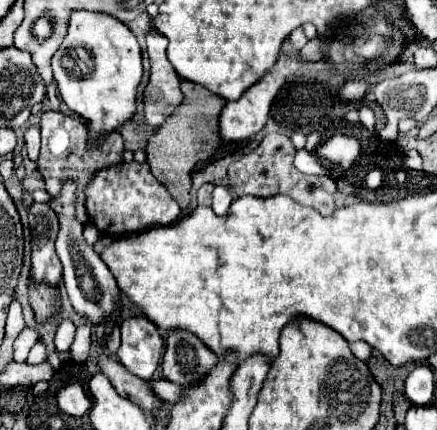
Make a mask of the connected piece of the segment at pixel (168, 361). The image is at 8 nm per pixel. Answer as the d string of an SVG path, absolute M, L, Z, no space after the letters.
M170 330L166 340L166 352L164 352L164 376L166 380L186 386L198 382L214 364L216 364L214 352L198 340L192 332L184 330Z

